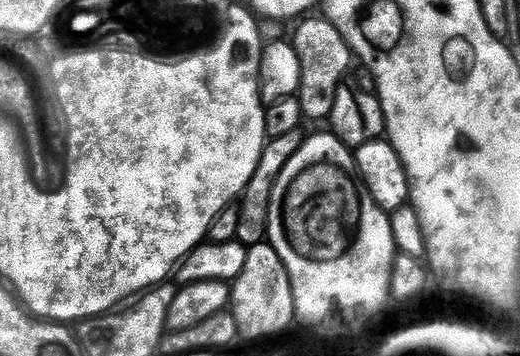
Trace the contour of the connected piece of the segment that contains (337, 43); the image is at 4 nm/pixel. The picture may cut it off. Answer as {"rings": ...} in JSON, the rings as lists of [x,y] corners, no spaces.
{"rings":[[[304,18],[298,24],[300,27],[296,29],[293,36],[295,52],[301,61],[301,85],[297,98],[308,120],[327,121],[333,113],[333,103],[337,101],[337,93],[340,87],[344,86],[346,79],[343,78],[347,74],[347,78],[352,74],[353,52],[351,46],[345,41],[345,37],[341,37],[339,30],[331,23],[330,18],[311,18]]]}

